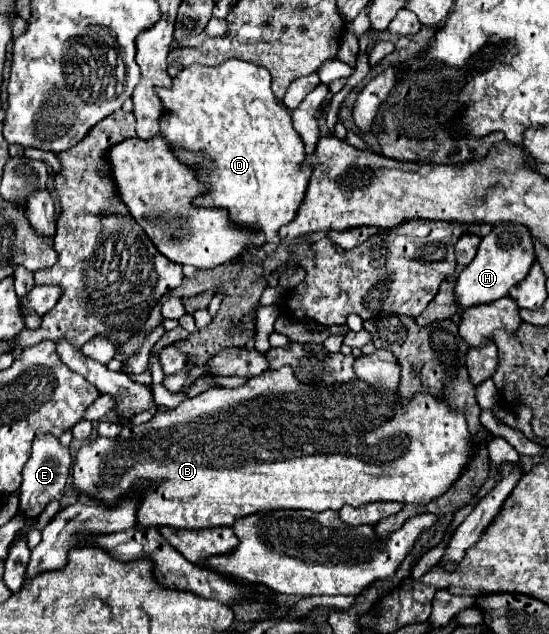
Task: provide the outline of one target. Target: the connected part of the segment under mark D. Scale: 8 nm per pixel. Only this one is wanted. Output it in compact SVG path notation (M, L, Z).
M232 58L218 66L192 64L184 68L172 82L172 88L156 88L156 94L168 110L168 114L160 120L162 136L176 148L182 160L200 168L200 178L206 182L206 186L210 186L208 194L196 200L198 206L220 204L220 208L230 212L230 220L234 224L264 232L266 244L248 250L242 256L246 264L258 264L280 244L278 230L294 218L310 180L310 170L304 166L304 144L290 124L290 112L276 104L270 88L270 72L246 60Z

